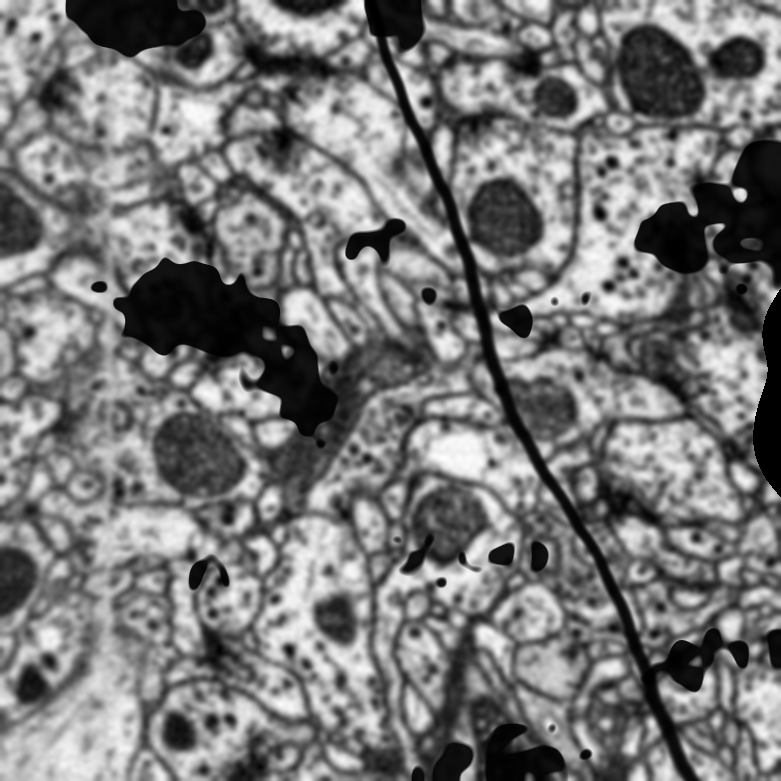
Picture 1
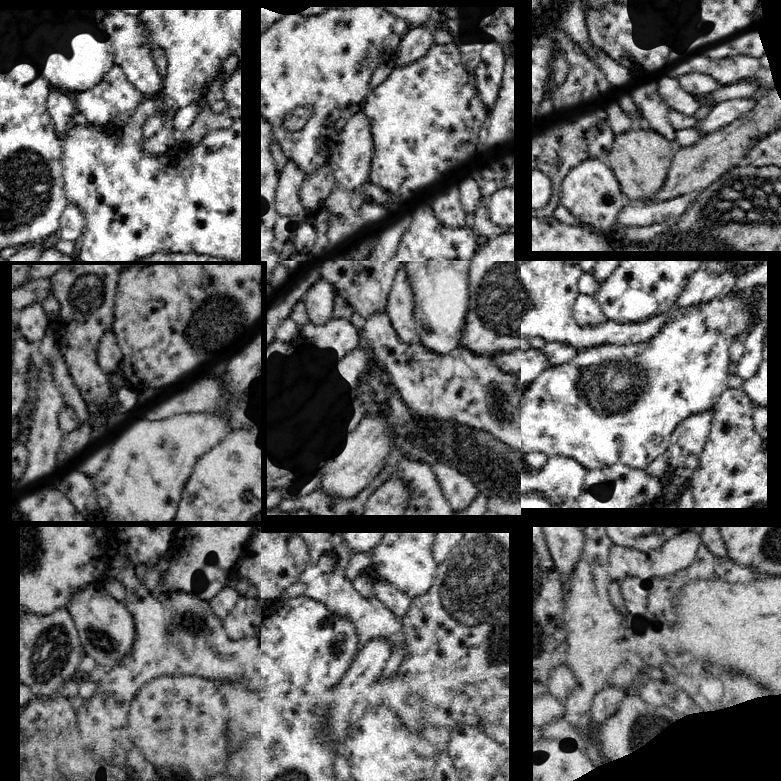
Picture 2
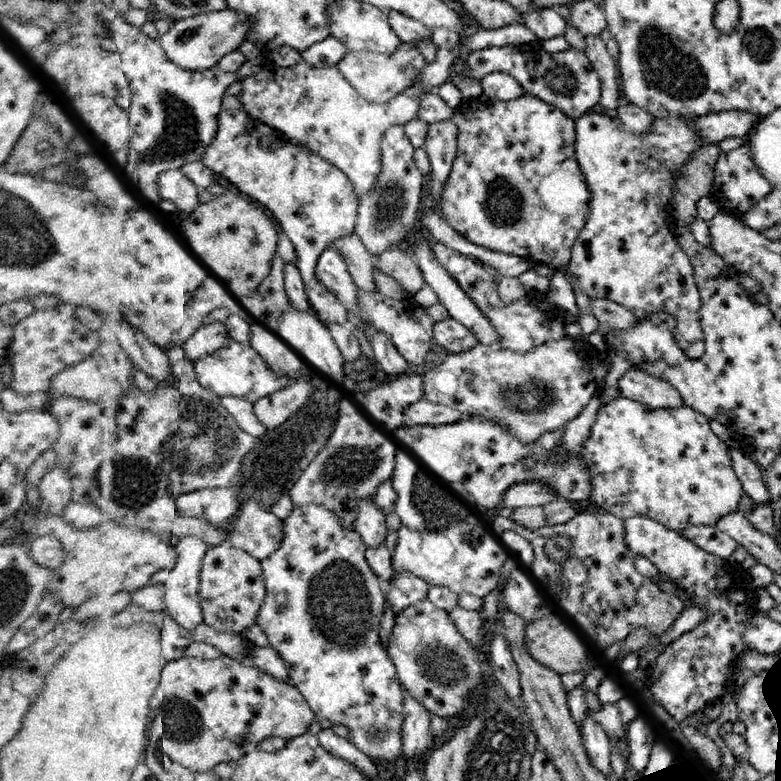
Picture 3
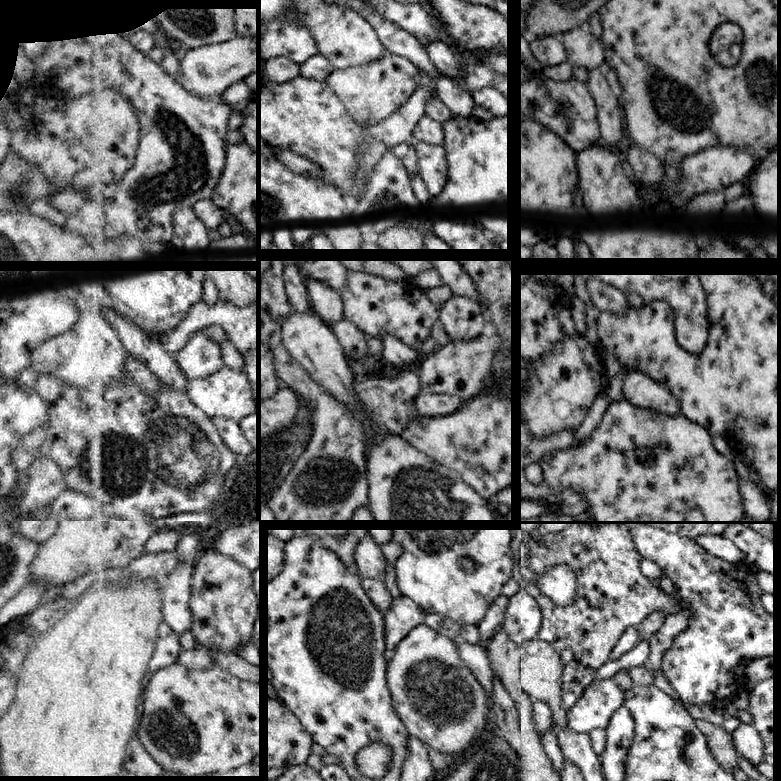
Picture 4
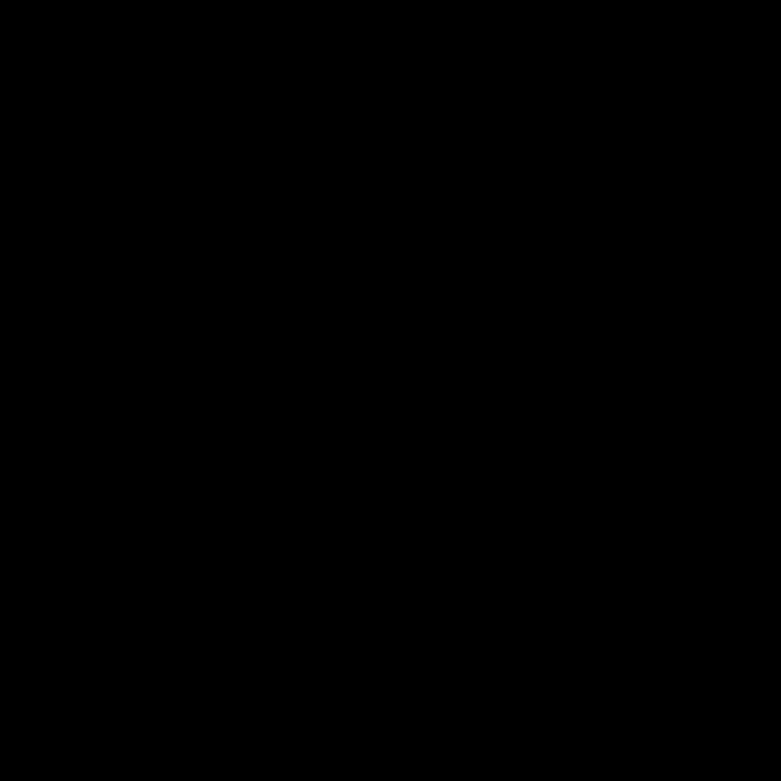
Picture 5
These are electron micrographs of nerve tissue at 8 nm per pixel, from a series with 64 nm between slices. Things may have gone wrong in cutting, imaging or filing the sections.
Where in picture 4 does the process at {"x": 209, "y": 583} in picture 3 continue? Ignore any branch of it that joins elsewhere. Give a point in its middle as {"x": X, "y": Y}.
{"x": 226, "y": 605}

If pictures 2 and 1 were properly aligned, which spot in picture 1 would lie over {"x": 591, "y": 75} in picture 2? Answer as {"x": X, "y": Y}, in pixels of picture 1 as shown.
{"x": 665, "y": 630}

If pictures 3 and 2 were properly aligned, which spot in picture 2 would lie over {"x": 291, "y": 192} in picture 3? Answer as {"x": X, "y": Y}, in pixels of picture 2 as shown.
{"x": 226, "y": 507}

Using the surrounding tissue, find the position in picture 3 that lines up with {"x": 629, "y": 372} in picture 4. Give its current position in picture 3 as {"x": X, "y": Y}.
{"x": 625, "y": 370}

